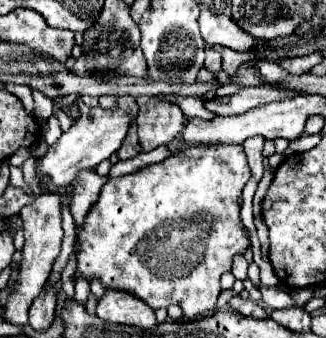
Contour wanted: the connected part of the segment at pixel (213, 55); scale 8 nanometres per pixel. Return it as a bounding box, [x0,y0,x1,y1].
[204,46,222,78]

